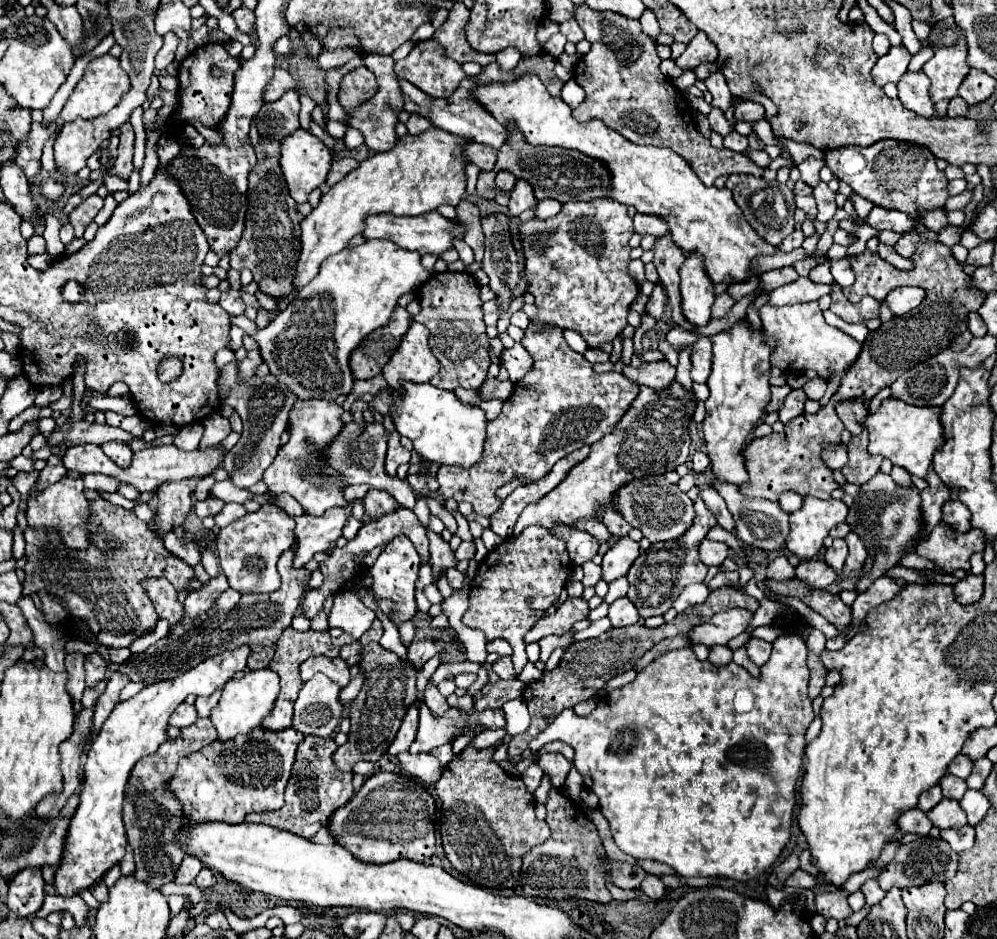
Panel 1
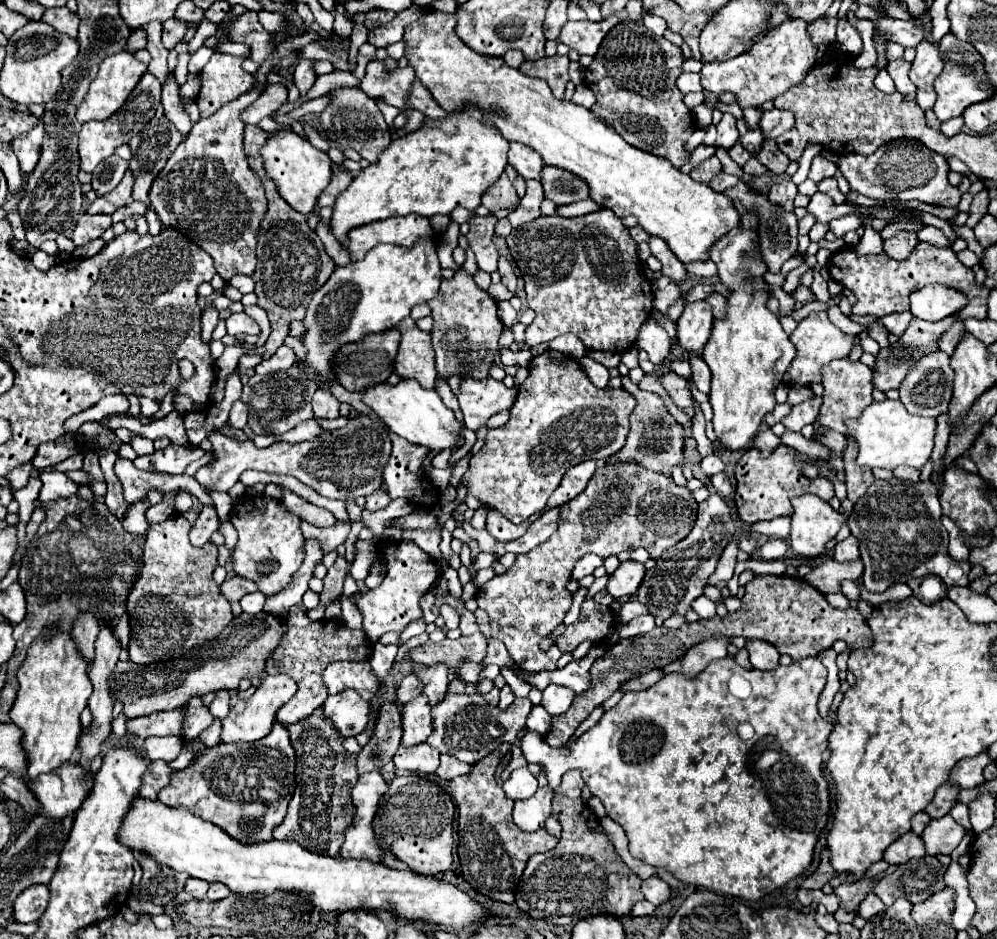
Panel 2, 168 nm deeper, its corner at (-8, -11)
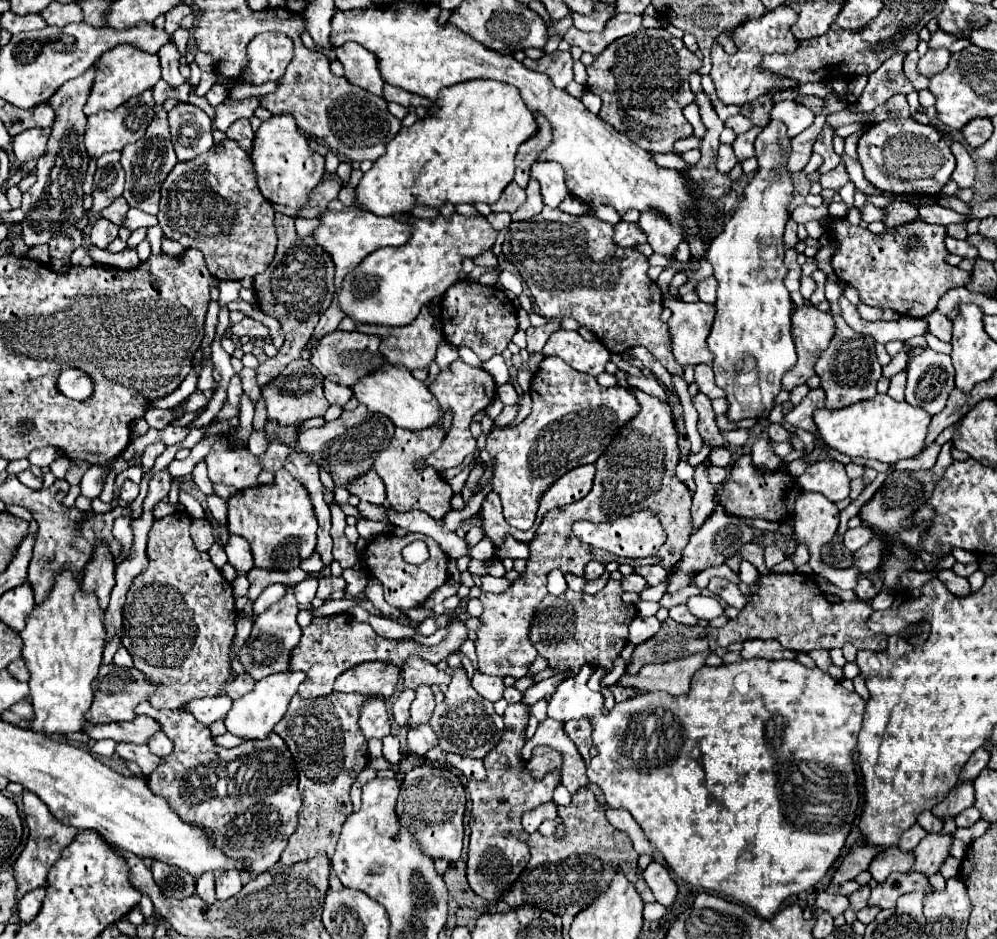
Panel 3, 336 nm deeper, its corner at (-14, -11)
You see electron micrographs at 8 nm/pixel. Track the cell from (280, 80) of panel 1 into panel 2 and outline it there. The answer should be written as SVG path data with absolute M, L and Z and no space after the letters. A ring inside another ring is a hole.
M269 84L261 96L241 112L241 120L247 124L257 124L265 116L277 112L287 102L287 88L283 84Z

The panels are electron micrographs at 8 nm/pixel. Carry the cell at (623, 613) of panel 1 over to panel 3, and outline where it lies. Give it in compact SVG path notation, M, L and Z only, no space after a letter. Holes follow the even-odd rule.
M637 616L631 624L629 624L629 642L633 642L635 646L645 642L647 638L655 636L661 628L661 622L657 620L657 616L649 616L649 618L643 618L643 616Z

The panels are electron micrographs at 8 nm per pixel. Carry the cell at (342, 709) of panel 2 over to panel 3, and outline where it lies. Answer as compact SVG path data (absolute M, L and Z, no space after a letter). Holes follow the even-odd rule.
M365 698L363 710L359 714L359 728L365 738L383 738L389 734L391 724L387 716L387 706L381 698Z

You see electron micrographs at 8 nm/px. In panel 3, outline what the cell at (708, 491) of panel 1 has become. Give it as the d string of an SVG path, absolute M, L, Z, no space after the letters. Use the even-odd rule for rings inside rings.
M771 544L771 546L765 546L763 548L763 556L765 556L765 566L767 568L773 568L775 564L779 564L779 562L783 562L787 556L783 554L783 550L779 548L779 546L775 546L775 544Z

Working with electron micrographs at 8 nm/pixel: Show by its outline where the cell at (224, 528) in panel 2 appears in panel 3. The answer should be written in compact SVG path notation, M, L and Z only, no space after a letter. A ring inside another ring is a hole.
M229 534L229 542L225 546L227 558L233 564L235 570L239 572L249 572L253 568L253 556L251 556L251 548L249 542L243 536L237 534Z

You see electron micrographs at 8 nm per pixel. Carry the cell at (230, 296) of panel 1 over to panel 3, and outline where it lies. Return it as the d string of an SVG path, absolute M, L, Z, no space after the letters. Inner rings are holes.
M245 316L241 322L233 324L231 334L235 334L237 338L241 338L241 336L249 336L249 338L255 338L255 340L257 340L257 338L265 338L265 336L269 336L269 330L267 330L261 322L257 322L257 320Z

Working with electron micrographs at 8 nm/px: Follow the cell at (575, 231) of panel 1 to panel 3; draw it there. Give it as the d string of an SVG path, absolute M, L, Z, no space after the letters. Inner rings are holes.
M547 206L543 208L541 214L537 214L531 220L509 224L509 232L503 242L503 254L507 256L509 262L513 262L513 266L527 282L531 296L539 308L539 314L549 320L541 328L527 330L527 350L539 352L545 346L547 338L561 328L561 320L573 318L579 322L579 326L591 330L595 338L601 340L611 354L623 354L633 346L645 346L671 374L683 374L683 368L675 362L671 354L669 328L659 320L659 314L663 310L663 298L659 286L647 276L649 262L635 248L615 246L613 232L615 226L595 216L589 214L571 216L561 212L559 208L547 208Z

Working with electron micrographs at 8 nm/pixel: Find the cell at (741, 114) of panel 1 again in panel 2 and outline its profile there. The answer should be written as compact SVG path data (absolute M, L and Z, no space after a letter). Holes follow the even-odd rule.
M773 108L773 110L767 110L763 112L761 116L761 130L767 138L777 138L781 136L783 132L791 130L795 124L795 116L793 112L789 110L779 110L779 108Z

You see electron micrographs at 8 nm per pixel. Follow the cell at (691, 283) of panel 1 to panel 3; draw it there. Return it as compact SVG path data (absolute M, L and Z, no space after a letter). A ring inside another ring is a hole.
M665 300L665 306L673 310L673 316L669 320L669 332L673 338L673 356L681 366L697 366L703 362L711 362L713 354L707 350L707 334L711 332L713 326L713 318L715 318L715 306L711 304L703 304L703 302L695 302L695 304L687 304L683 300Z

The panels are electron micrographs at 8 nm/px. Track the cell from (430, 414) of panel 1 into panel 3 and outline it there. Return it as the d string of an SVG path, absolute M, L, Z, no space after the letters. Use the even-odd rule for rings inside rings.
M383 366L381 370L361 378L353 386L353 394L359 400L359 404L367 406L371 412L385 414L397 428L405 428L411 432L421 432L425 428L439 428L443 410L437 402L437 398L431 394L425 382L411 376L409 370L397 368L397 366Z

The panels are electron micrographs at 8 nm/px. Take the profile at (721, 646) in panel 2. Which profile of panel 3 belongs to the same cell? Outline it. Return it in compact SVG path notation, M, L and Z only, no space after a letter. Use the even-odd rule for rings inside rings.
M709 652L693 654L693 656L665 662L665 664L647 664L635 676L623 674L619 682L623 686L635 686L643 692L655 692L655 690L665 692L667 690L673 696L687 694L687 690L691 688L693 674L705 664L707 656L709 656Z

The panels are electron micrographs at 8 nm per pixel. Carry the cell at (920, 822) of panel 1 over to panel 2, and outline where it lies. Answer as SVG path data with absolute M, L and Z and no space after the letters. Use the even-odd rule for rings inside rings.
M907 832L903 834L901 838L897 838L897 842L893 842L885 854L883 854L883 860L887 864L903 864L911 858L921 858L925 856L925 846L921 846L921 838L913 832Z

